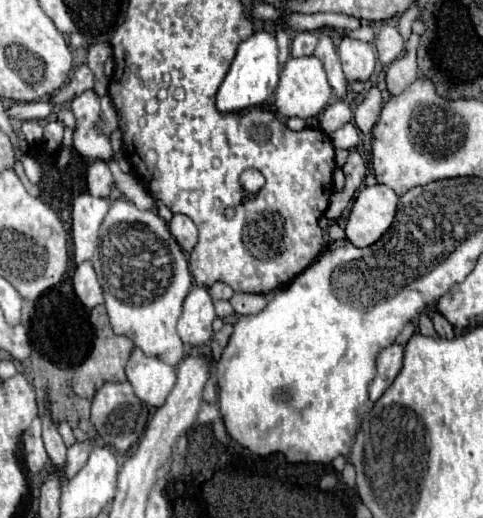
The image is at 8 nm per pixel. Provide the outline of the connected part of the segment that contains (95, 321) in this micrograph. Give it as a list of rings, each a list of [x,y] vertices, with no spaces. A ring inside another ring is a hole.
[[[96,306],[92,312],[90,312],[90,322],[96,330],[96,340],[94,340],[94,348],[90,352],[90,356],[86,358],[86,362],[82,362],[78,368],[76,368],[76,374],[74,374],[74,380],[72,380],[72,390],[76,392],[76,396],[80,398],[88,398],[92,400],[94,392],[104,384],[104,382],[124,382],[126,380],[126,374],[124,374],[124,366],[130,358],[130,352],[134,350],[134,344],[130,338],[126,336],[118,336],[112,332],[112,326],[108,322],[108,316],[106,316],[106,308],[104,306]]]

